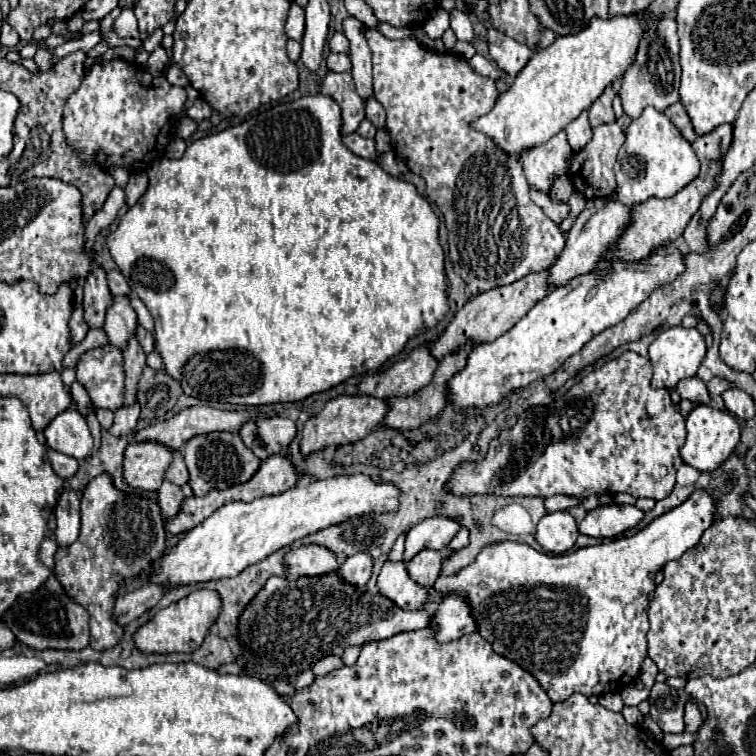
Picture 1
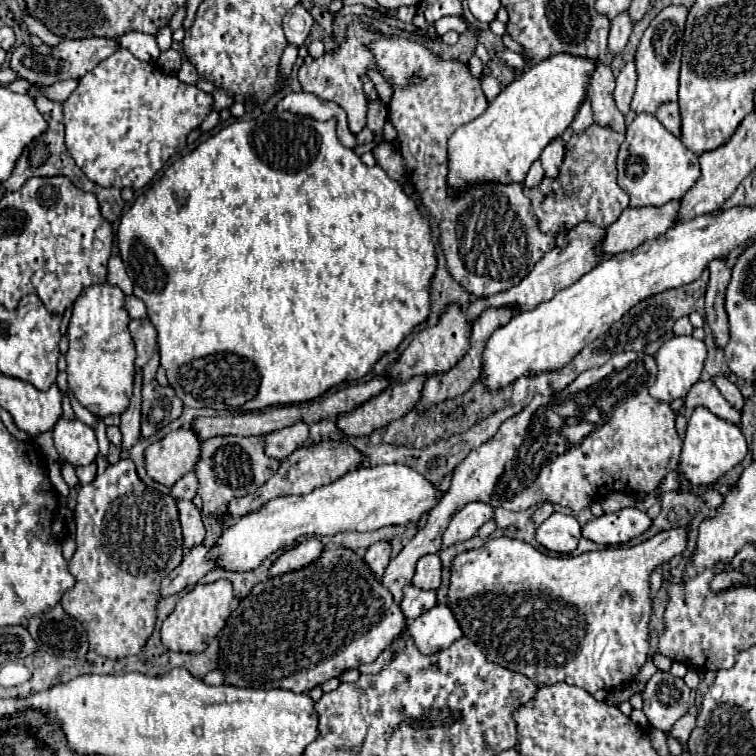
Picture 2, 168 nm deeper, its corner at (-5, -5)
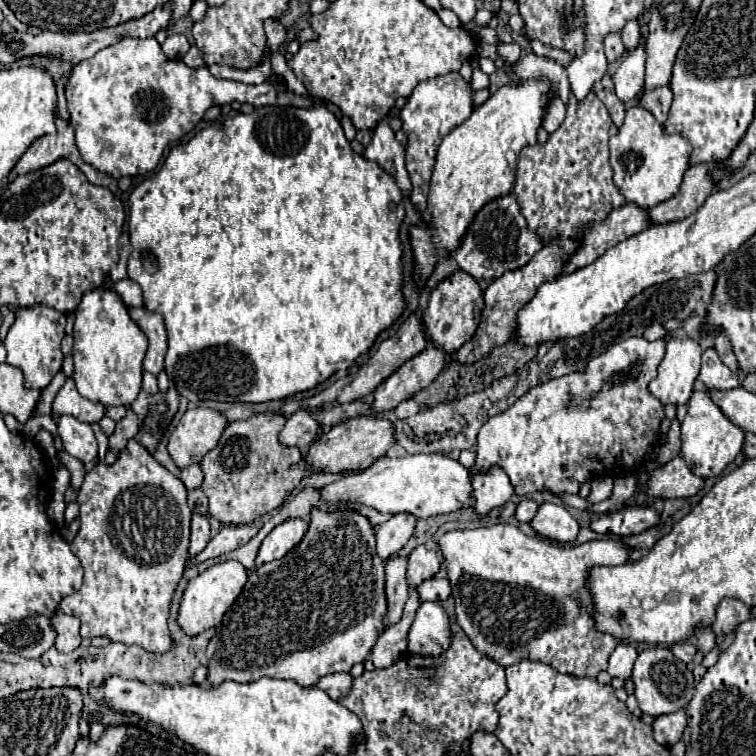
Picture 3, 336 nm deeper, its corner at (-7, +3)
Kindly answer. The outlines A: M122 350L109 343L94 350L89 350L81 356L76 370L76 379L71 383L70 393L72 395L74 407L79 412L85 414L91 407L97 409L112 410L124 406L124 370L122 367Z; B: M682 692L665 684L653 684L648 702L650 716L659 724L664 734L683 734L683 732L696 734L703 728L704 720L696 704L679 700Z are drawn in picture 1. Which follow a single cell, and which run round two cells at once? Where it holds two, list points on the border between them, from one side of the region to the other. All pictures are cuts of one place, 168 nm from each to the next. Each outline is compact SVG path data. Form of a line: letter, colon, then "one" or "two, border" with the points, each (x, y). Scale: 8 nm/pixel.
A: two, border (76, 378), (84, 387), (93, 405)
B: two, border (686, 700), (683, 707), (684, 729), (686, 731)

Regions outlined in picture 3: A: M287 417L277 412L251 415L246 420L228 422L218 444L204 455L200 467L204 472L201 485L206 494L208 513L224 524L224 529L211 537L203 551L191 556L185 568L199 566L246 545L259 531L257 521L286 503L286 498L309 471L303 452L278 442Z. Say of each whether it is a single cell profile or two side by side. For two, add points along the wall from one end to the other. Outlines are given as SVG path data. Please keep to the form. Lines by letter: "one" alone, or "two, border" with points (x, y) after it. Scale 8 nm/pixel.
A: two, border (256, 523), (229, 524), (225, 526)

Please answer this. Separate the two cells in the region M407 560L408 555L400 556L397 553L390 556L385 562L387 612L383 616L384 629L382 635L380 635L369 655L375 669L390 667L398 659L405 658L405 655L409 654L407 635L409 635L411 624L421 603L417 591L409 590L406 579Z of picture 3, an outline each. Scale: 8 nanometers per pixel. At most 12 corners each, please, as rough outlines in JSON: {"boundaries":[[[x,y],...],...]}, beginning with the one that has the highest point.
{"boundaries":[[[408,555],[385,562],[387,612],[384,627],[402,618],[409,596]],[[409,590],[402,618],[384,627],[370,652],[375,669],[409,654],[407,635],[420,605]]]}

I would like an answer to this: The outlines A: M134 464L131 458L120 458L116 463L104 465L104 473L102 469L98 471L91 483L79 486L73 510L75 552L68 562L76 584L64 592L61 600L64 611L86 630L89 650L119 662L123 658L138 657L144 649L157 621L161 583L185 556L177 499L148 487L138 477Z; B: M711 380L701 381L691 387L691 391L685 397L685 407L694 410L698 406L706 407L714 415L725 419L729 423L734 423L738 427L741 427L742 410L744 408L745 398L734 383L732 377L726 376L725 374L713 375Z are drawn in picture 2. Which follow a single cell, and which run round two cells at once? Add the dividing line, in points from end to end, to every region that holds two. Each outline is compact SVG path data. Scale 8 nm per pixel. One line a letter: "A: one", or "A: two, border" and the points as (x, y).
A: one
B: two, border (711, 379), (717, 390), (741, 411)

